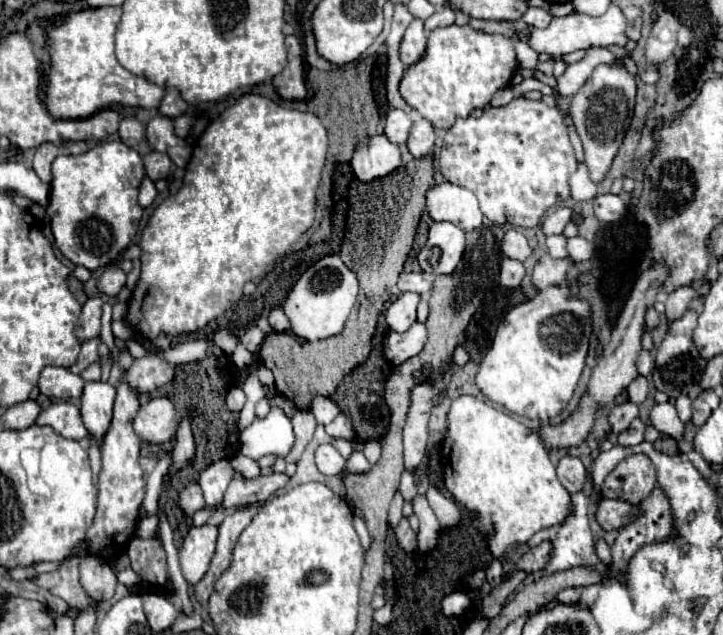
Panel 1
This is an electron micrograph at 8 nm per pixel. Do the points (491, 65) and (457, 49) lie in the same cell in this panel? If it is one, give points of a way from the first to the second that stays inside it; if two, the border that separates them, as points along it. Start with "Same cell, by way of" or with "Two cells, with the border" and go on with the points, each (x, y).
Same cell, by way of (473, 60)

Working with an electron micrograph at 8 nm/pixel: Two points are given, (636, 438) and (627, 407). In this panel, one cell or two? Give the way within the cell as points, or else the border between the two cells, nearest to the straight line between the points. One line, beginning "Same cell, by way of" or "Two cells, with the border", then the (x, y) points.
Two cells, with the border (615, 437), (618, 434), (620, 434), (620, 432), (626, 430), (626, 428), (628, 428), (628, 426), (630, 426), (630, 424), (637, 417), (641, 416)

